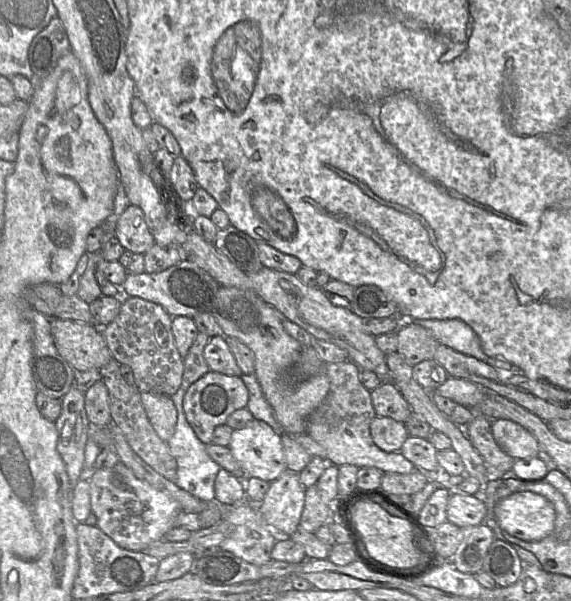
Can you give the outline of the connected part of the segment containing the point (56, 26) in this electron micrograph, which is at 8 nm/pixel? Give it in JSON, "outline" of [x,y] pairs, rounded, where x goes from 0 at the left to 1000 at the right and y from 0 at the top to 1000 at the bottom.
{"outline":[[[102,27],[56,67],[49,101],[58,121],[53,136],[63,143],[96,115],[102,100],[124,85],[112,42]]]}

